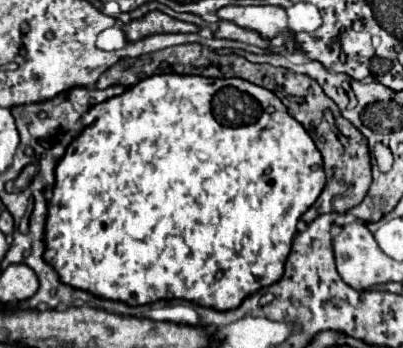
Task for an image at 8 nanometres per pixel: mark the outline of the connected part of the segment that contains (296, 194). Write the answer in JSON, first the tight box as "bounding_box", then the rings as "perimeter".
{"bounding_box":[43,74,325,310],"perimeter":[[[161,74],[149,76],[139,84],[127,88],[123,94],[95,104],[85,116],[85,130],[69,144],[55,176],[53,198],[49,202],[45,226],[45,254],[43,258],[57,270],[63,284],[77,290],[91,292],[99,298],[119,300],[129,306],[151,304],[157,300],[187,300],[213,310],[237,308],[247,296],[275,284],[283,276],[285,260],[291,252],[295,226],[307,208],[317,200],[325,186],[325,172],[321,152],[307,130],[289,116],[283,102],[267,88],[261,88],[243,78],[205,78],[205,76],[177,76]]]}

